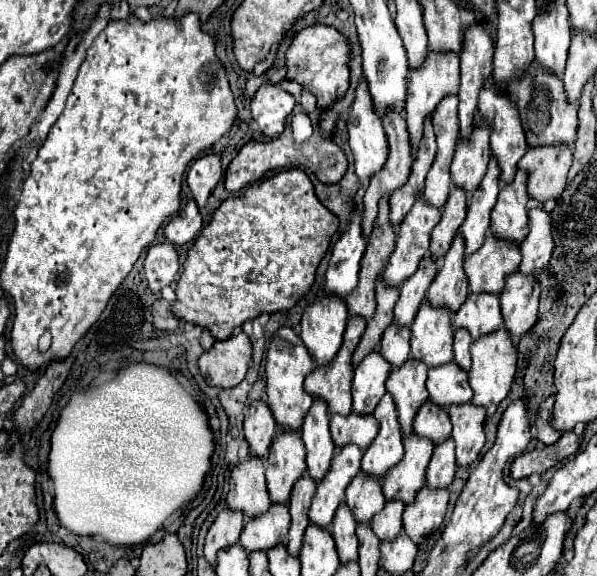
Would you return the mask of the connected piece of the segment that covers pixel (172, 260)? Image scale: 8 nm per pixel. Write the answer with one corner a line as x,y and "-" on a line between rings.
165,242
165,244
151,246
143,264
151,292
159,294
165,286
169,286
175,280
179,268
181,264
179,264
179,256
173,244

